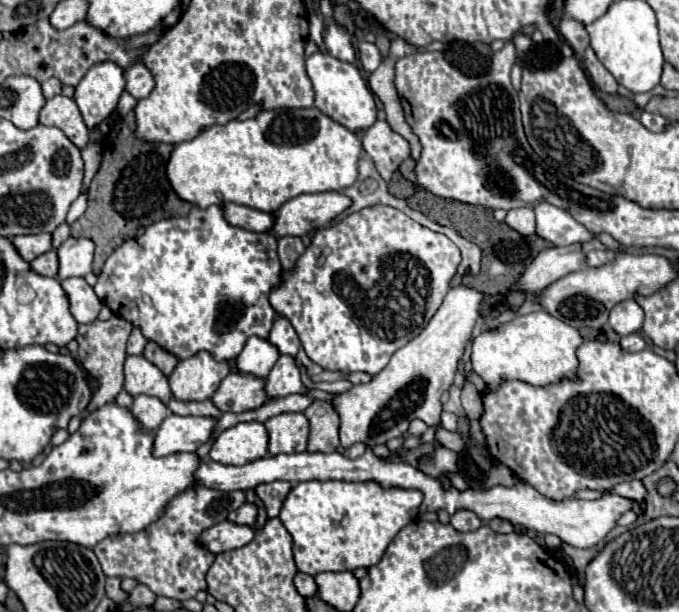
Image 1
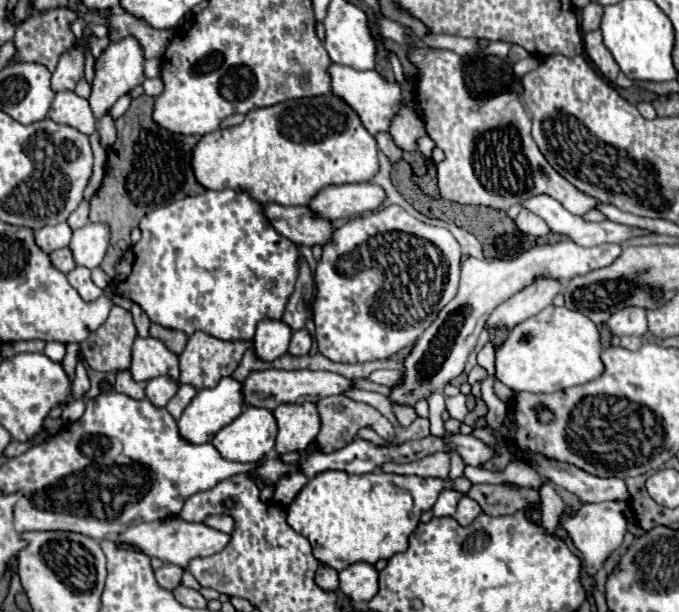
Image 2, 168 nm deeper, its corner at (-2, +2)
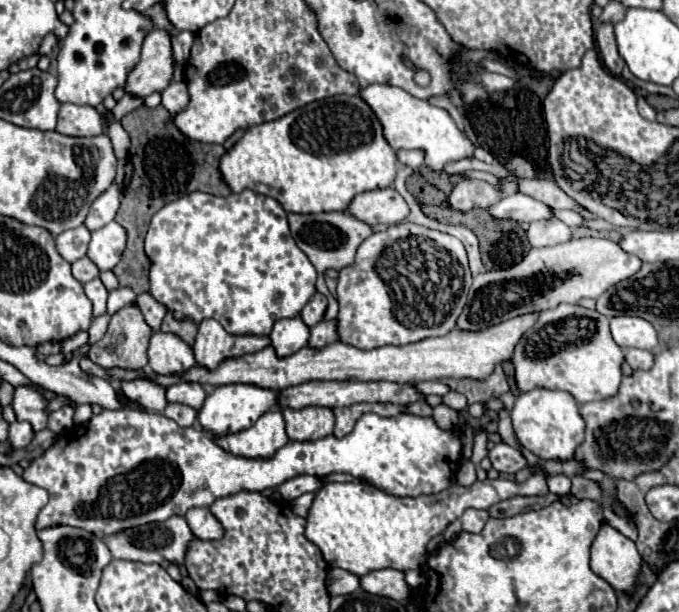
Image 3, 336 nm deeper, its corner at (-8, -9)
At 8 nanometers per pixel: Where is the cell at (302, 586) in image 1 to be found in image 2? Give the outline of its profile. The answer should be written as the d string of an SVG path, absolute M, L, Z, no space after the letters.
M318 566L318 570L316 570L316 576L314 576L314 580L316 580L316 586L320 588L320 590L338 590L338 572L336 570L332 570L332 568L328 568L328 566Z

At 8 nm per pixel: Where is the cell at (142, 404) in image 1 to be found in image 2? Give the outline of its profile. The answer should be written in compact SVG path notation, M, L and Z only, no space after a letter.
M158 376L146 384L146 398L152 404L156 404L156 408L164 408L168 400L176 394L176 390L178 390L176 382L172 382L168 376Z

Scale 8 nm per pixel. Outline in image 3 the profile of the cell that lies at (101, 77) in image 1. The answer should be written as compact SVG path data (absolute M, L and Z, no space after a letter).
M156 29L148 33L142 45L140 63L130 71L126 91L138 97L148 97L156 91L164 91L174 75L174 53L170 33Z

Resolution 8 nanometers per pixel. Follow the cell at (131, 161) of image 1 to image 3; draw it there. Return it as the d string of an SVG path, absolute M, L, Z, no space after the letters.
M160 105L156 109L150 109L150 107L142 107L142 109L136 109L136 111L130 111L122 117L122 125L124 129L128 131L130 139L132 139L132 145L130 145L130 161L134 165L134 175L132 175L132 181L130 181L130 189L126 191L122 203L120 203L120 209L116 213L116 221L126 227L128 231L128 245L126 245L126 251L122 253L122 261L118 263L118 267L114 267L114 273L120 281L120 287L132 287L136 293L146 293L150 289L150 283L148 283L148 271L150 271L150 259L146 257L144 253L144 237L146 237L146 231L148 231L148 223L150 223L150 217L162 209L166 203L174 201L174 199L180 199L182 195L188 195L192 191L206 191L206 193L212 193L212 195L230 195L230 187L226 185L226 181L222 179L220 175L220 159L222 155L226 153L226 149L222 145L204 145L204 151L202 151L202 145L196 143L196 141L190 141L176 125L174 125L174 119L172 115Z

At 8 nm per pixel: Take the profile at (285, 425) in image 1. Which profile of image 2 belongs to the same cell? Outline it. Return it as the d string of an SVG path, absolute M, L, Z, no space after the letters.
M282 404L274 410L278 424L276 454L304 452L314 442L320 430L320 418L316 406L306 404Z

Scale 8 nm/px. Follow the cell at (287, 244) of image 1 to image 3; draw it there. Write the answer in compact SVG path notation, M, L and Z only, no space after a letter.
M316 293L316 295L308 301L308 305L302 309L300 317L304 319L304 323L306 323L308 327L314 327L314 323L322 321L322 317L324 317L324 313L326 313L326 307L328 307L328 299L326 299L322 293Z

